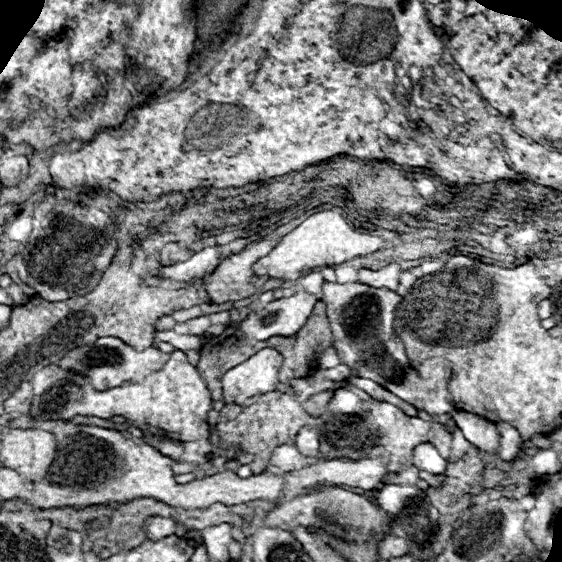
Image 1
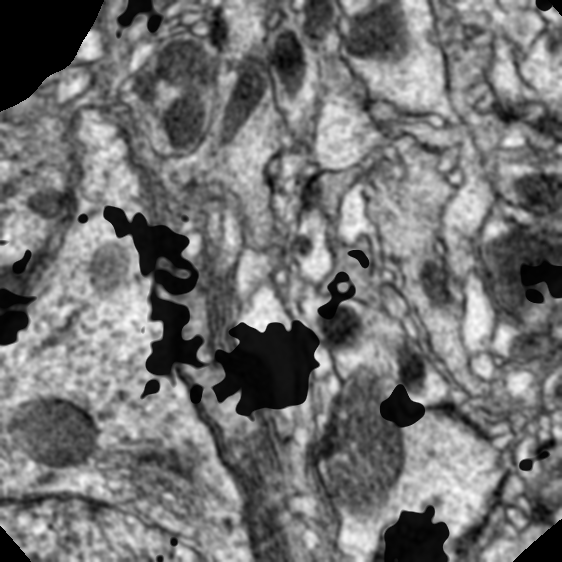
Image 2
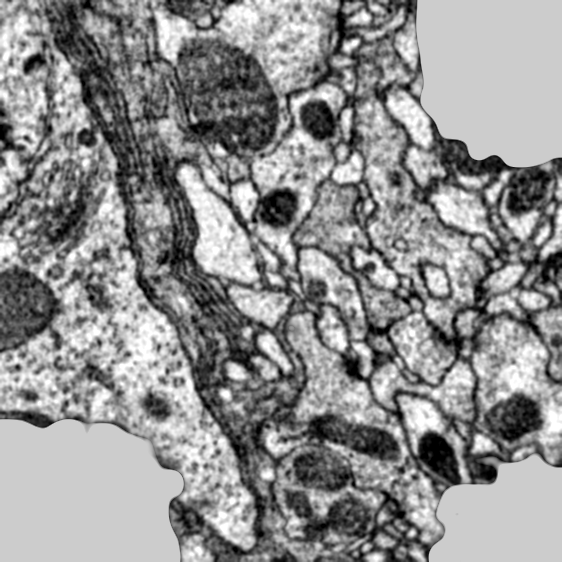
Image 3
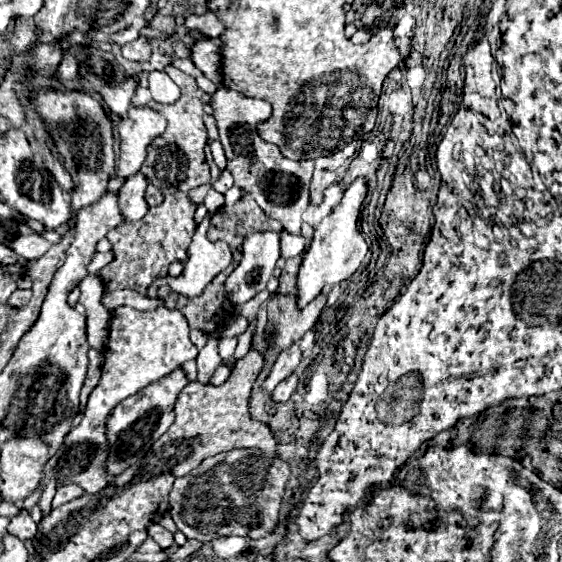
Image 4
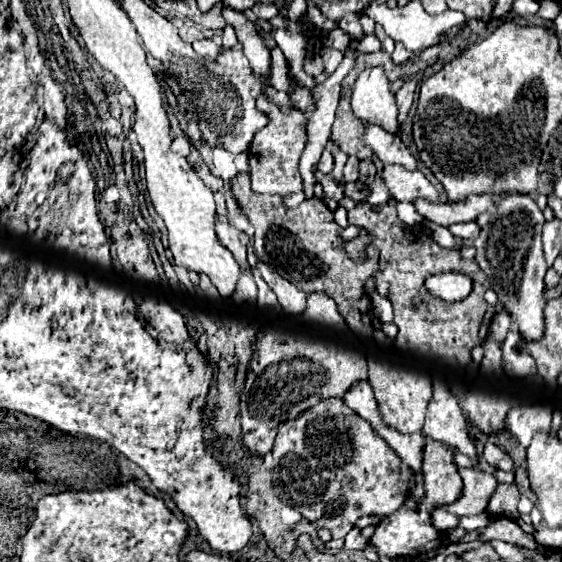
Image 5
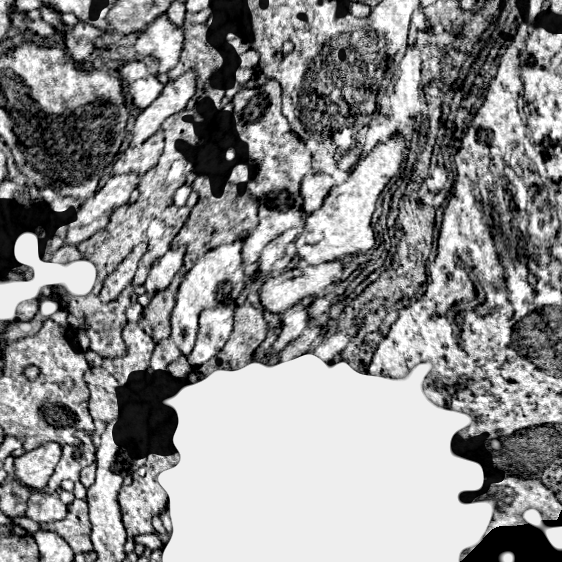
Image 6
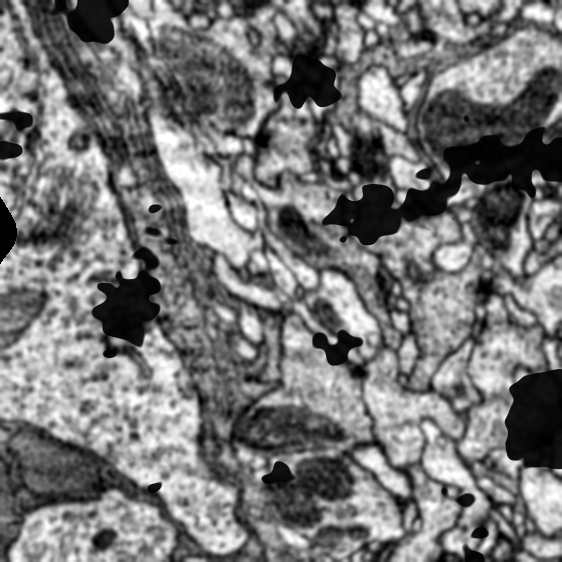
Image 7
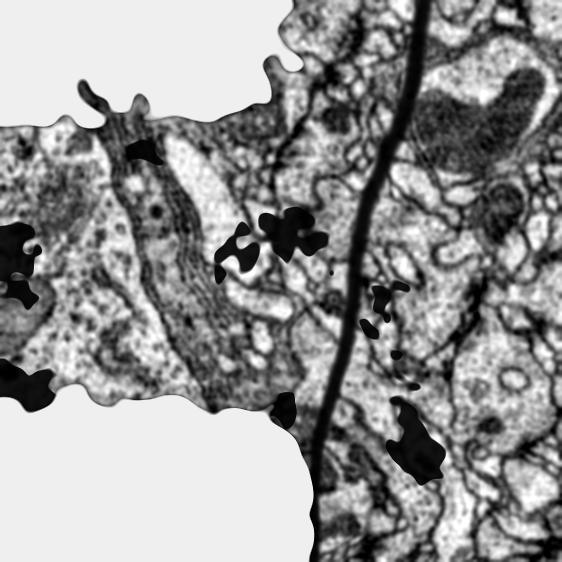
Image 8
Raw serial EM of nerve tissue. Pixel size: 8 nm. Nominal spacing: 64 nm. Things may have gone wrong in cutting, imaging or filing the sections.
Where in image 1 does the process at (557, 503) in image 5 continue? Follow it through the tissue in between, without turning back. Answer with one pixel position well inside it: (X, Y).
(30, 454)

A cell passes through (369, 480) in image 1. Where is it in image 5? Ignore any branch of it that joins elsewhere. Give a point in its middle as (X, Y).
(371, 94)

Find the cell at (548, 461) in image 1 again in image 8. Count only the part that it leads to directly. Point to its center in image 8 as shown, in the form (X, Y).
(403, 5)

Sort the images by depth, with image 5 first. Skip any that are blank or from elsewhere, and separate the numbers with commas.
5, 7, 8, 6, 3, 2, 4, 1

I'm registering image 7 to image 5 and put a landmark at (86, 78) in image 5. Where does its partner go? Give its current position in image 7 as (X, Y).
(78, 57)

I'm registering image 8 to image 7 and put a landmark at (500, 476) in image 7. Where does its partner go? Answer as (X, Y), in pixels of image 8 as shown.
(485, 470)

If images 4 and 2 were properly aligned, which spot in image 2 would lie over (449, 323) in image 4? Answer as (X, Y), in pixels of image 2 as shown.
(113, 355)

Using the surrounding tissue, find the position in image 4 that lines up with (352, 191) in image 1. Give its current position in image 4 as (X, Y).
(388, 242)

